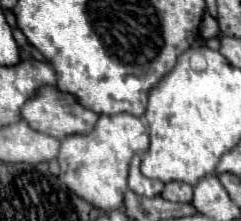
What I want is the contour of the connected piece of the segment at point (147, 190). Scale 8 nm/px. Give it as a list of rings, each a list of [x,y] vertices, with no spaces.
[[[136,154],[130,162],[130,176],[128,176],[128,188],[136,194],[142,196],[158,196],[164,190],[164,182],[160,180],[150,180],[146,176],[142,176],[140,172],[140,156]]]

